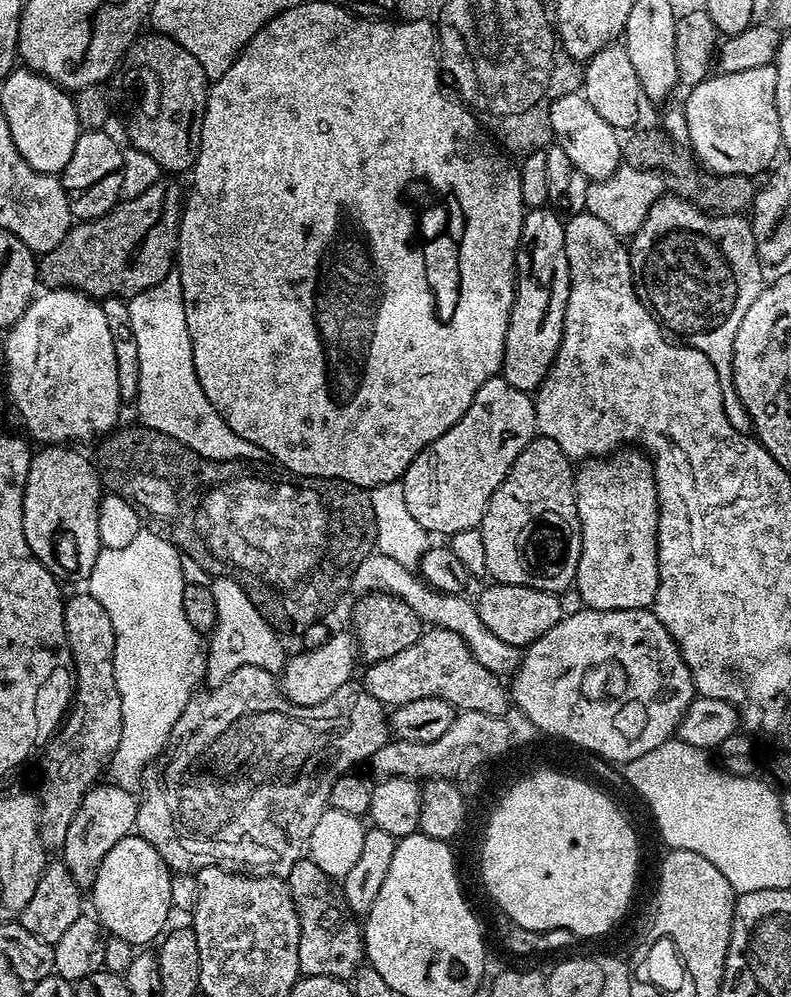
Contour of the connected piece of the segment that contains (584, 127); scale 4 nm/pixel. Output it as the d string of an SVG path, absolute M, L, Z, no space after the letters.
M577 91L558 97L550 106L549 118L555 143L566 150L570 162L574 162L574 166L578 166L589 181L604 180L615 174L622 164L622 140L616 137L619 136L617 129L595 112L594 106L586 102L583 94Z

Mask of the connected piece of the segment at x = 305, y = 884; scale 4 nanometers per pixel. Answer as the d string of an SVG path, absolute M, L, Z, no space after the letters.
M313 860L294 862L286 883L298 914L298 966L301 973L329 975L347 981L365 963L364 934L357 917L348 909L344 889Z

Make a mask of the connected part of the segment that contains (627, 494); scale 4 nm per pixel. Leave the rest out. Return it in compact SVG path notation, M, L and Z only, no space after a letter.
M632 446L621 447L606 456L589 458L575 469L575 496L574 511L580 520L582 554L578 558L574 589L581 594L585 609L593 612L651 609L660 581L656 545L660 499L656 493L656 475L652 473L651 459L643 451Z

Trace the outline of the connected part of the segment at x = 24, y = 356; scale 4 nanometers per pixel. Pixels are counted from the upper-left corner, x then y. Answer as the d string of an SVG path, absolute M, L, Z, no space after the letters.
M74 288L41 291L5 336L8 336L4 340L8 400L17 418L24 423L23 431L33 441L41 440L39 443L44 446L68 446L76 442L72 440L95 441L117 427L122 401L118 390L118 362L114 362L114 338L110 338L106 314L102 314L100 304L93 297Z

